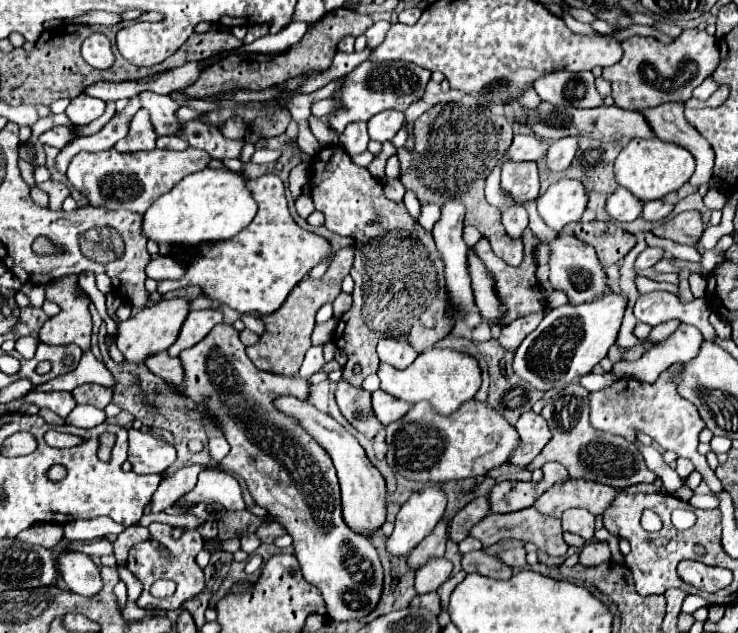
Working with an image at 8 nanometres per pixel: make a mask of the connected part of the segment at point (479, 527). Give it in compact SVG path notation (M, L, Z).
M535 507L521 509L517 513L489 513L485 519L481 519L471 529L469 535L475 537L475 539L479 539L483 543L483 547L495 545L495 543L505 541L505 539L519 539L519 541L525 541L525 543L529 541L529 543L537 545L539 551L545 551L547 555L553 555L553 557L563 557L567 553L567 549L569 549L569 545L563 539L563 529L561 529L559 519L545 517Z

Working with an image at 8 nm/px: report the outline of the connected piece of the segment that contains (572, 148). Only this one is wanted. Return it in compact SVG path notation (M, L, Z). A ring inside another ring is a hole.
M565 137L565 139L553 141L549 145L547 159L545 159L549 171L553 171L553 173L565 171L573 161L575 151L577 151L577 137Z

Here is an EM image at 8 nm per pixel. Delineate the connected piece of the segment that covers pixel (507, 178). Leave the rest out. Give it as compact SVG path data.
M505 161L501 167L501 187L517 201L539 197L539 175L535 161Z

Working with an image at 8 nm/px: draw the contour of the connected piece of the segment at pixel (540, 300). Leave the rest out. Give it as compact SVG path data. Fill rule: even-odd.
M527 231L527 239L525 239L525 241L527 241L527 255L525 255L523 263L521 263L517 269L513 269L512 266L507 265L505 261L493 253L493 249L491 249L486 237L483 236L477 242L477 245L475 245L475 255L485 263L489 275L491 275L493 281L495 281L495 289L497 289L499 301L501 301L501 305L505 307L503 325L505 325L505 323L511 323L511 321L515 321L515 319L519 319L519 317L525 317L525 315L529 315L529 313L539 313L541 309L545 309L545 295L541 295L541 287L539 287L539 283L537 283L537 279L535 279L535 269L537 269L537 267L535 267L535 261L533 261L533 251L535 251L535 247L539 245L539 241L537 241L537 237L535 237L531 231Z

